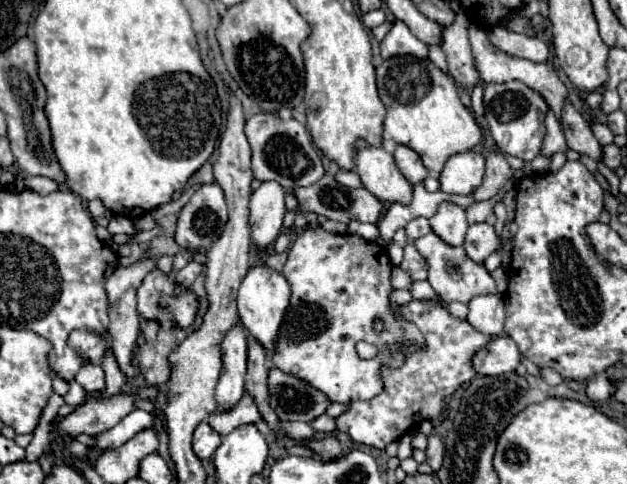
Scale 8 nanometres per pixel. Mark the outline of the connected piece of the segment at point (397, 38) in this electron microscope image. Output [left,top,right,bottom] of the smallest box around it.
[381,21,429,59]

